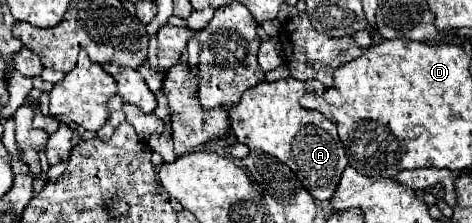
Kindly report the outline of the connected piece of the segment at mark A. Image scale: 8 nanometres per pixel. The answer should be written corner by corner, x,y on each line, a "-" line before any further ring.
285,78
273,84
259,82
257,86
249,88
249,92
243,94
241,102
233,106
233,110
229,112
229,122
237,142
249,146
251,150
261,150
279,158
295,172
295,176
303,184
307,184
309,180
311,180
309,186
327,184
323,187
310,188
311,195
319,201
329,200
333,196
337,180
341,180
341,174
347,168
347,156
337,136
337,126
331,120
327,120
321,112
305,110
299,104
299,98
303,94
307,92
321,94
323,90
325,86
321,86
315,80
301,82
295,78

